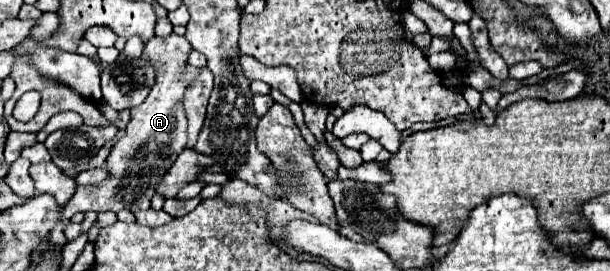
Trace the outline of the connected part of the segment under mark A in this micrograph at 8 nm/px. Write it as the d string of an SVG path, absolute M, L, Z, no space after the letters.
M175 33L173 43L169 43L163 37L153 37L145 49L143 49L143 59L149 61L151 67L155 67L157 77L155 85L151 87L151 93L147 99L131 109L131 121L125 129L125 137L115 143L111 155L105 161L105 167L109 169L109 179L95 187L77 187L75 195L71 201L67 201L63 209L63 227L57 227L55 233L49 235L49 247L55 251L61 251L67 243L63 231L69 219L77 211L143 211L149 209L149 203L155 195L155 183L167 173L167 167L175 161L179 151L185 149L187 143L187 119L185 111L181 105L183 99L183 81L179 79L179 71L183 71L187 63L187 55L191 45L187 43L185 37L179 37Z

